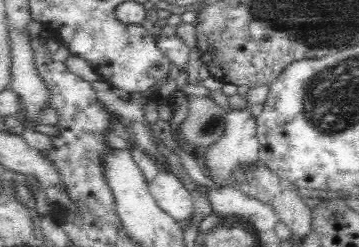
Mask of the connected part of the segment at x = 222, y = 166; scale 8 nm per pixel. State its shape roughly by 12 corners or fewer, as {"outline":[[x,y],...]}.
{"outline":[[226,111],[223,135],[200,151],[201,166],[225,186],[235,165],[257,161],[256,116]]}

